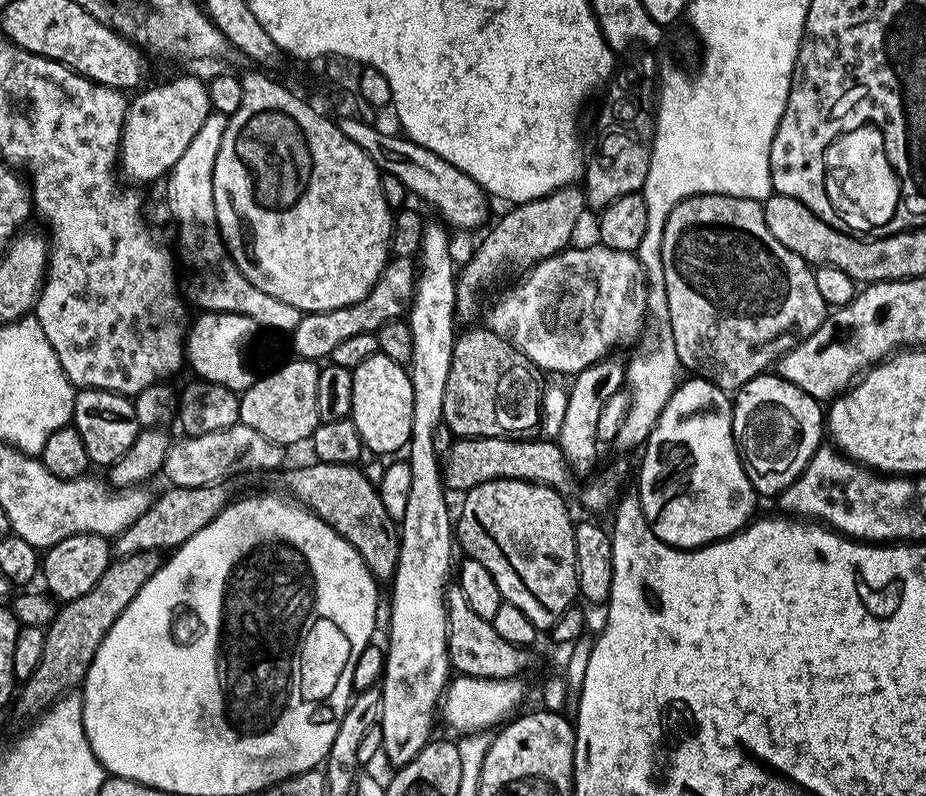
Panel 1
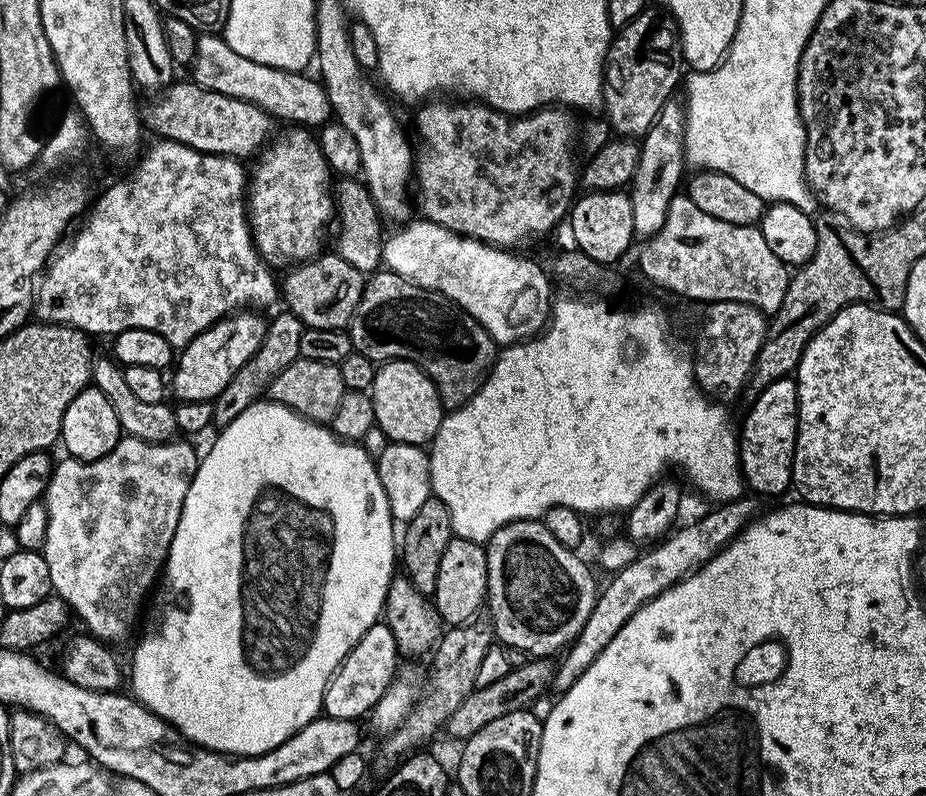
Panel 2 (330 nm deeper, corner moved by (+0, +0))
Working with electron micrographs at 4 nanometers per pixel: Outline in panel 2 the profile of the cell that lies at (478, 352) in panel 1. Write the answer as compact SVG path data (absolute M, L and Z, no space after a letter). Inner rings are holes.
M377 270L364 281L364 293L352 315L347 329L352 347L357 352L366 354L366 358L377 362L408 360L418 364L430 377L438 390L445 409L461 408L484 385L493 364L496 363L498 345L482 325L468 312L463 312L455 302L445 298L440 292L418 286L409 280L403 280L397 272Z

